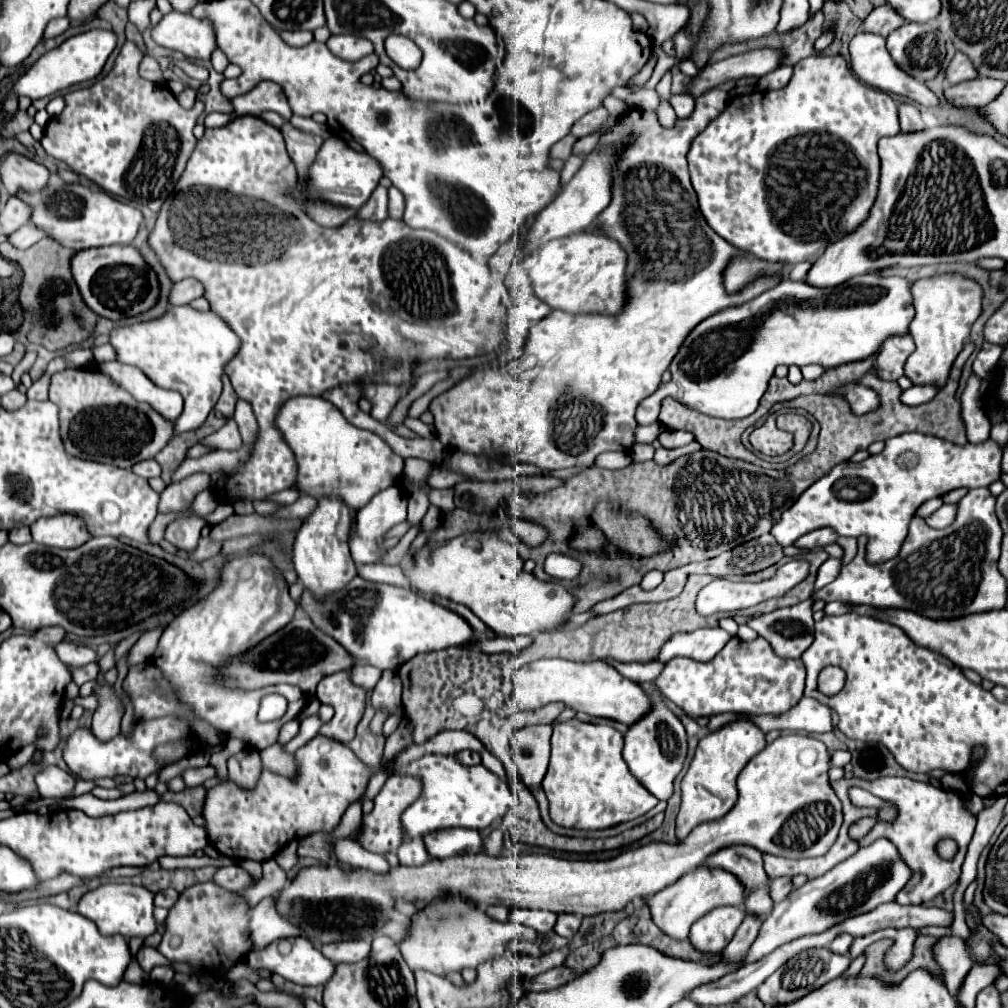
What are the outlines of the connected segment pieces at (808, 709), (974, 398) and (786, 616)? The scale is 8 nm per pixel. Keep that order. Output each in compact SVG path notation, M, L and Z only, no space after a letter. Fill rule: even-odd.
M802 697L800 703L790 709L786 715L776 715L776 717L750 717L750 721L760 727L764 733L772 729L788 729L788 731L804 731L804 733L828 733L834 729L832 719L830 719L830 709L822 705L816 699Z
M972 373L960 397L966 437L968 437L968 443L976 443L976 445L984 443L990 437L990 427L992 427L984 413L980 385L982 385L982 379L976 373Z
M812 599L752 617L748 625L772 645L776 655L800 659L814 639Z

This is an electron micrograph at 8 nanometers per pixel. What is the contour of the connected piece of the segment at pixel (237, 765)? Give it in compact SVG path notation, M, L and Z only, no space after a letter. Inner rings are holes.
M244 749L240 755L234 755L228 759L228 775L230 781L240 785L240 789L254 789L262 773L260 755L256 751Z

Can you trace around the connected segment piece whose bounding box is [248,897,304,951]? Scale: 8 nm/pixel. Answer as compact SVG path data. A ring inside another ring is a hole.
M276 897L262 899L252 911L248 919L248 937L250 937L250 951L260 951L268 947L268 943L286 937L304 935L302 927L296 927L290 919L284 919L278 911Z

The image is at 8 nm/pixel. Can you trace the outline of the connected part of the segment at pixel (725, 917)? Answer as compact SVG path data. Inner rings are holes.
M718 907L700 917L690 929L690 943L702 953L720 953L744 921L742 907Z

